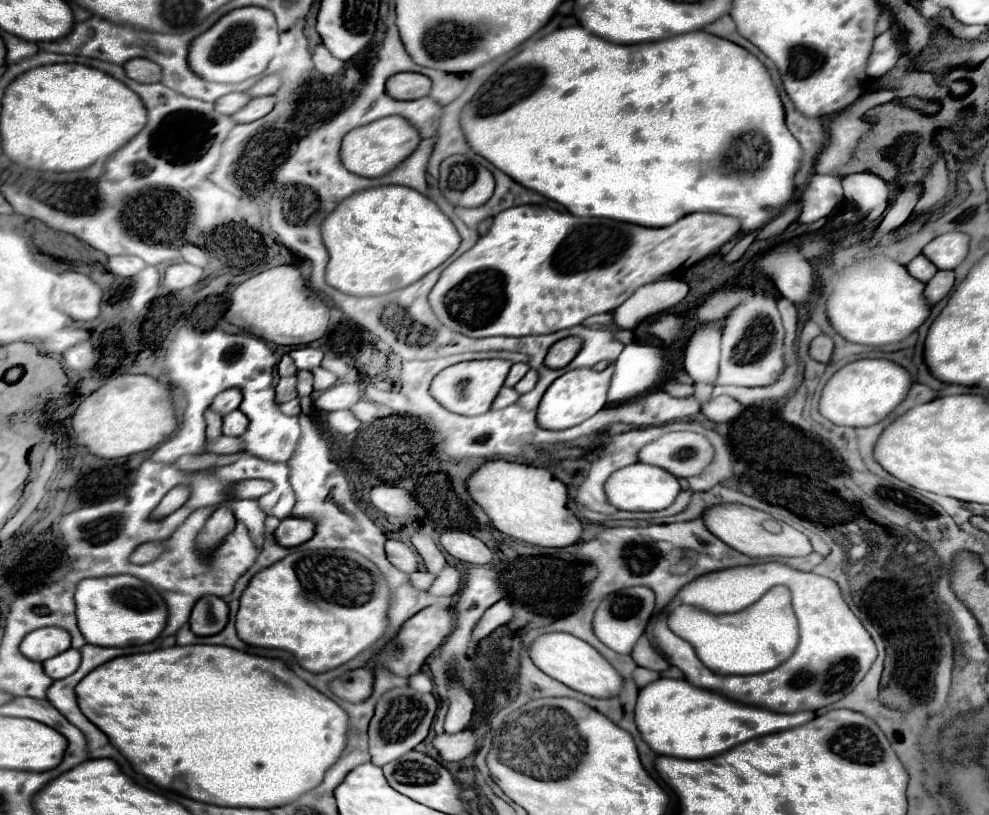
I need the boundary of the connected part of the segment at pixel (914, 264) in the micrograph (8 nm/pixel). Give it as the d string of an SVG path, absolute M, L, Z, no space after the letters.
M918 255L916 259L912 259L910 263L908 263L908 273L914 277L914 279L918 279L918 281L922 281L922 283L928 283L934 275L936 275L936 267L934 267L934 263L930 263L930 259L926 259L924 255Z

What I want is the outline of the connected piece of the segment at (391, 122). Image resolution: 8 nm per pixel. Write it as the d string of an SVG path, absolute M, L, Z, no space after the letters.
M384 117L380 121L368 123L366 127L358 127L350 131L342 141L340 155L348 171L362 177L382 177L392 169L396 169L402 163L402 159L414 153L420 141L422 139L418 129L412 127L404 117Z

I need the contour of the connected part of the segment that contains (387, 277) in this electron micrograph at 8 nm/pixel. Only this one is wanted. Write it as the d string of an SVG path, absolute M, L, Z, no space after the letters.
M402 185L366 189L344 199L322 223L322 239L330 253L326 283L356 297L404 289L442 265L460 247L454 223L438 205Z

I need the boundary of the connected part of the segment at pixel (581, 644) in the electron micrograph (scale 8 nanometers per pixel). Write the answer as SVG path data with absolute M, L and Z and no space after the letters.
M548 633L538 637L530 645L530 659L546 675L558 679L560 683L584 695L596 699L608 699L608 697L618 697L622 691L622 677L618 675L618 671L614 671L614 667L598 651L594 651L594 647L568 633Z

